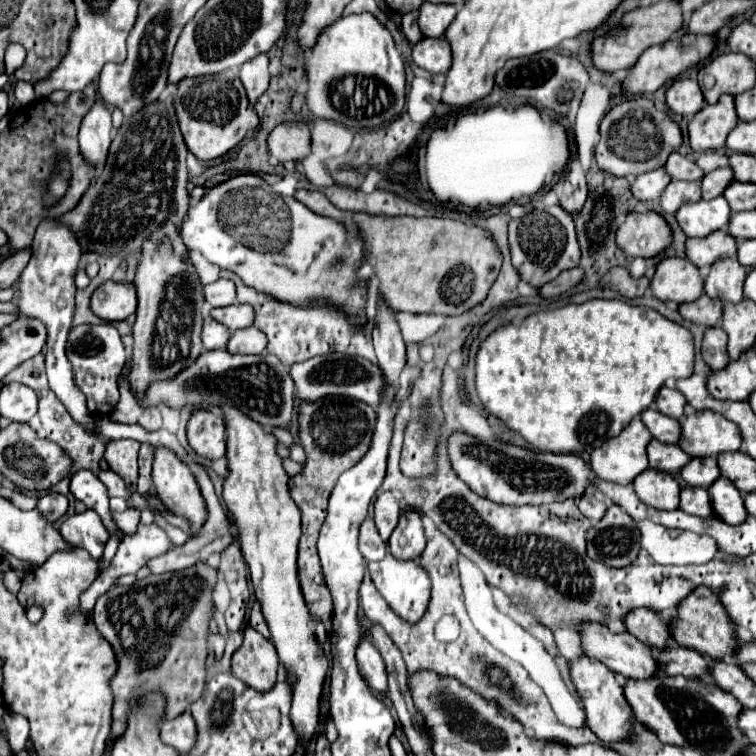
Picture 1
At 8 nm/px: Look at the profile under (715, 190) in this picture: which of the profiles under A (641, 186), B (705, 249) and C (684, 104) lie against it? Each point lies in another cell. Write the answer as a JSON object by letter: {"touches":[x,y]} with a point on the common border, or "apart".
{"A":"apart","B":"apart","C":"apart"}

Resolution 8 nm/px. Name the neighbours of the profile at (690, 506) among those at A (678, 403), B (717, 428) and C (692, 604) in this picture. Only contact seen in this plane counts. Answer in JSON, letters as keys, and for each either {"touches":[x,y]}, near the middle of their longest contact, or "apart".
{"A":"apart","B":"apart","C":"apart"}

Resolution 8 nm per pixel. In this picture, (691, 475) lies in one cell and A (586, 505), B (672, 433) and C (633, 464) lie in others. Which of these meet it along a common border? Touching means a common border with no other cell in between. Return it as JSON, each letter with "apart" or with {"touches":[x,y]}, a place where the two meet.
{"A":"apart","B":"apart","C":"apart"}

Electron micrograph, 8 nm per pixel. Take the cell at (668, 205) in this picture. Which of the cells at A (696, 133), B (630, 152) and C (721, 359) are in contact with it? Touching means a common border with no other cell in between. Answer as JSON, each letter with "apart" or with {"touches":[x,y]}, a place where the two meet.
{"A":"apart","B":"apart","C":"apart"}

